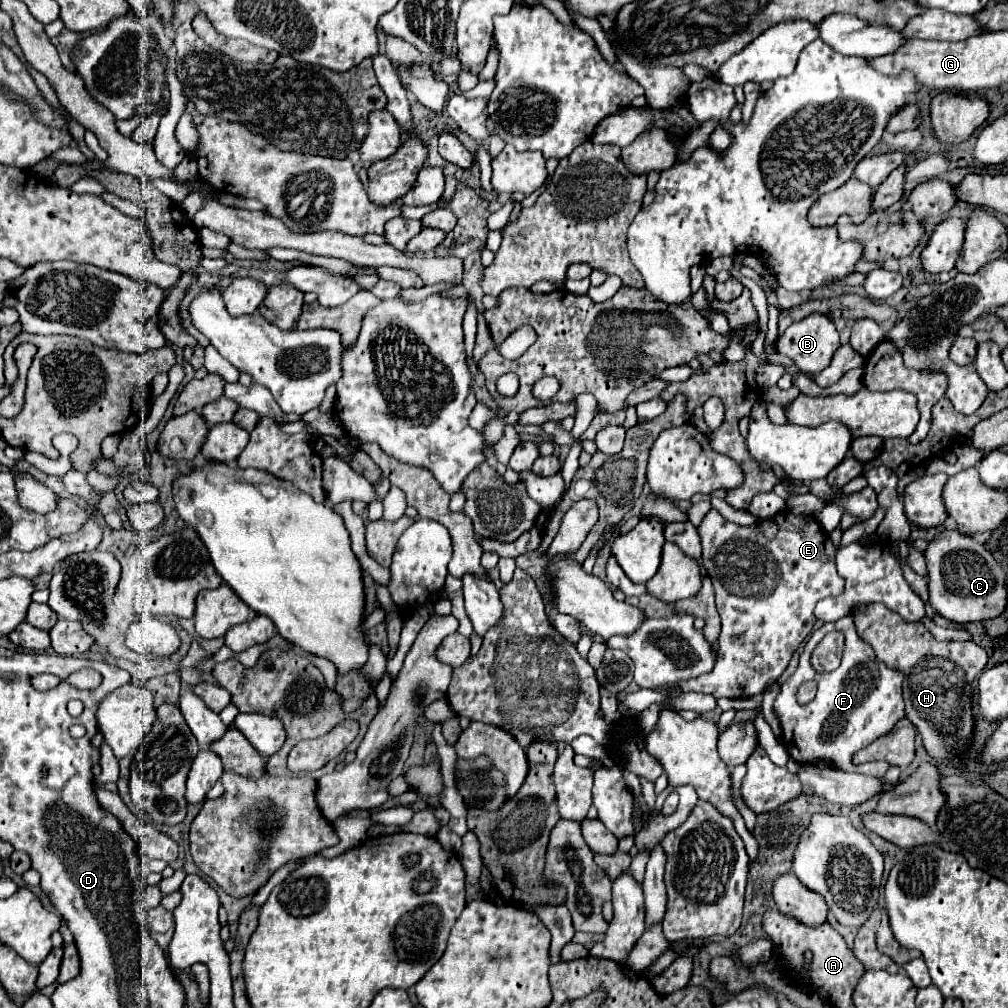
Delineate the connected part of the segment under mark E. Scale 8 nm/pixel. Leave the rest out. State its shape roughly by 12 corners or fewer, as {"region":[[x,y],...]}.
{"region":[[816,517],[698,525],[722,631],[682,691],[760,695],[844,591]]}

